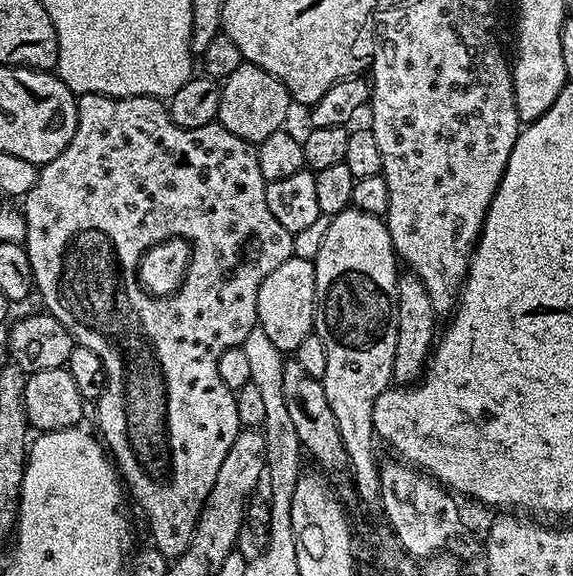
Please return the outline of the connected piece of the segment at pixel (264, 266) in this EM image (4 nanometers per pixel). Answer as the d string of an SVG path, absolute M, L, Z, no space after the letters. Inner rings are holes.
M79 95L78 124L76 133L72 133L72 141L52 161L41 164L38 179L24 196L22 211L26 214L26 239L24 246L28 253L28 261L32 261L34 286L37 294L42 294L42 303L45 310L68 333L72 333L75 344L87 347L102 362L104 382L101 386L101 395L96 399L98 405L98 427L100 439L108 448L119 475L122 477L125 490L129 498L134 499L142 506L146 519L150 522L150 535L154 538L153 546L160 554L167 557L177 557L186 551L190 539L194 535L199 515L206 503L213 482L228 454L232 443L240 430L236 417L236 401L234 392L220 381L220 353L233 347L241 347L244 337L252 333L258 321L258 294L260 285L276 265L284 265L284 261L292 258L294 253L294 236L276 217L272 217L272 209L268 209L266 200L266 178L260 173L260 161L255 144L236 137L236 133L228 133L222 124L215 121L204 125L200 129L184 129L172 121L167 104L161 99L144 97L128 97L127 99L113 99L111 95ZM166 239L186 239L190 243L190 263L187 266L186 276L178 290L165 297L140 292L138 278L138 265L150 247Z

